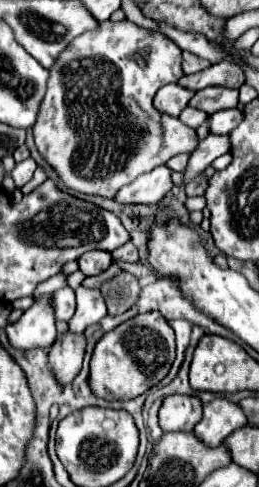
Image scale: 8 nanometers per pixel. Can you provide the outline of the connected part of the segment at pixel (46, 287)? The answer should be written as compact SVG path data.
M57 273L55 277L51 277L51 279L47 279L47 281L43 281L43 283L39 283L39 287L35 289L35 295L33 295L33 299L39 299L39 297L43 297L43 295L47 295L47 293L53 293L53 291L57 291L57 289L61 289L61 287L65 287L67 283L65 283L65 275L63 273Z

